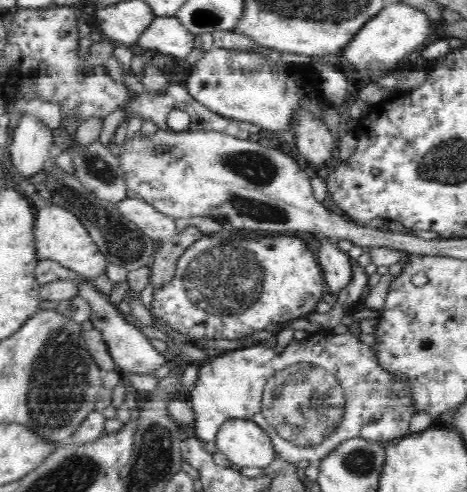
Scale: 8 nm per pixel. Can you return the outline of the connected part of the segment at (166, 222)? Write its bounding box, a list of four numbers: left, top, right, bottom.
[117,198,176,244]

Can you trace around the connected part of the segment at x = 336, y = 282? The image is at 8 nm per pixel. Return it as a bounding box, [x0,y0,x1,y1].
[316,236,352,296]

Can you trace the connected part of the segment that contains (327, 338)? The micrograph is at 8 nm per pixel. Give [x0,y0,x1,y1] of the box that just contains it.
[188,331,415,464]

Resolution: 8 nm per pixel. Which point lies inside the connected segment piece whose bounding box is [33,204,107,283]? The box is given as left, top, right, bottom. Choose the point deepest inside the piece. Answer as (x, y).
(60, 236)

